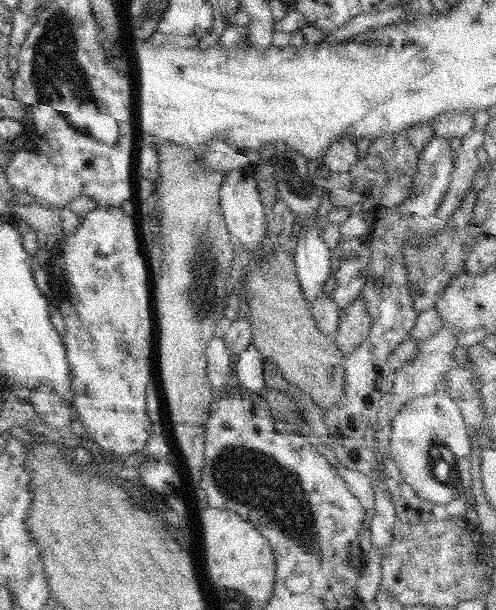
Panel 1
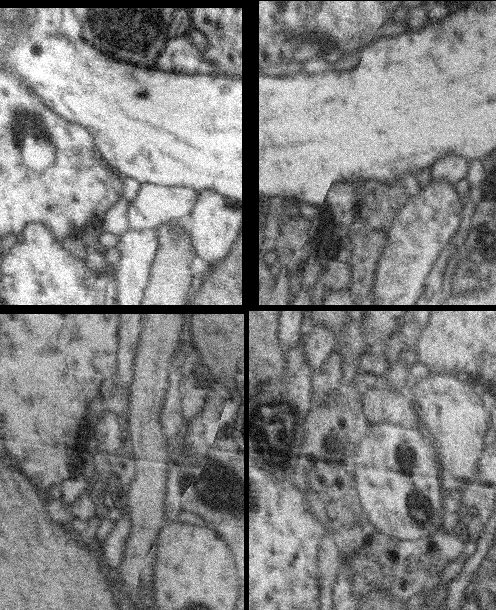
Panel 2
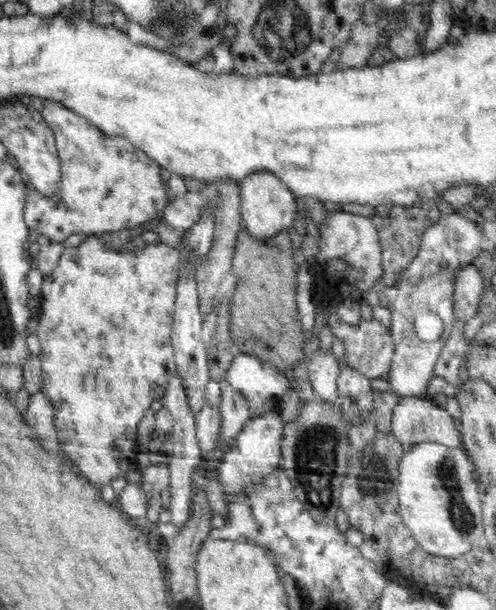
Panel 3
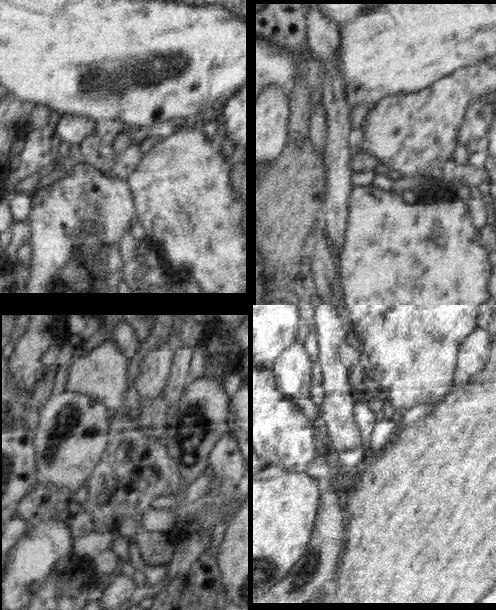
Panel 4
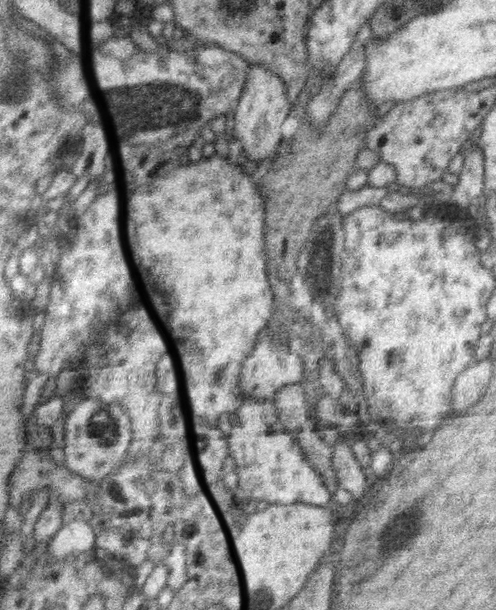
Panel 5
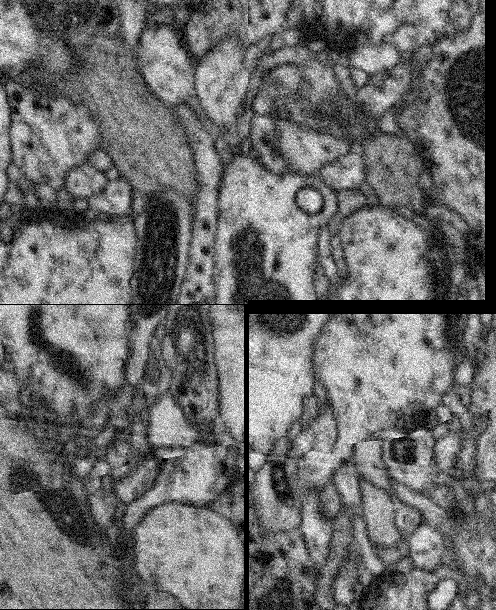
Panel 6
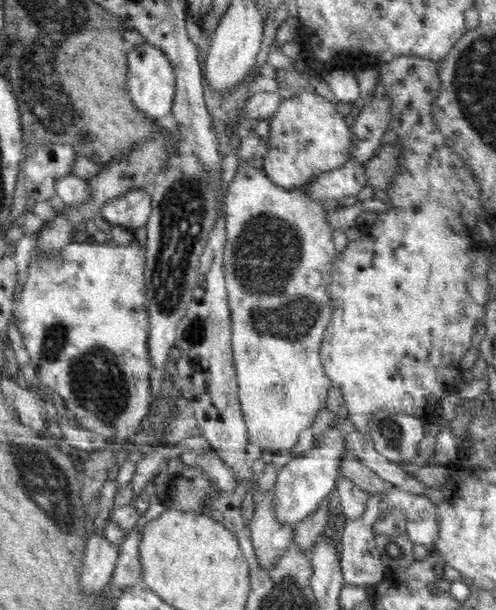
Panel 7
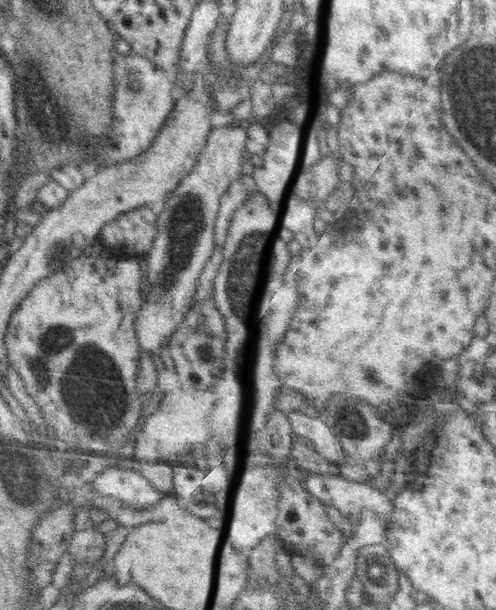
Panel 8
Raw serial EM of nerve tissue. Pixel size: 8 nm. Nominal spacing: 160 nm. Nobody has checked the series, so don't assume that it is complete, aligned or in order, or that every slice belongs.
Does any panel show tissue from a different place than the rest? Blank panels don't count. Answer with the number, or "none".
none

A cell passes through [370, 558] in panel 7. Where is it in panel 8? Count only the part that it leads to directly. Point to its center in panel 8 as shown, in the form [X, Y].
[348, 497]

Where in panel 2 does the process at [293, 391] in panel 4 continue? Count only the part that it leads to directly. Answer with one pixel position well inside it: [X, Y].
[194, 390]

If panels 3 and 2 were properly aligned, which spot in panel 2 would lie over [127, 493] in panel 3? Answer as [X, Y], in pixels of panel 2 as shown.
[69, 491]

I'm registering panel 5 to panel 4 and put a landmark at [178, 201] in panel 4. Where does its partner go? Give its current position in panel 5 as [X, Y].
[183, 237]

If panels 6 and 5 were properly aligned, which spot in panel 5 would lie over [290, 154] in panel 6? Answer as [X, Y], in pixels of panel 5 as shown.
[181, 145]

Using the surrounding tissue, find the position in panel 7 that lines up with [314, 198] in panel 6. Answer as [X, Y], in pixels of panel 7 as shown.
[336, 204]

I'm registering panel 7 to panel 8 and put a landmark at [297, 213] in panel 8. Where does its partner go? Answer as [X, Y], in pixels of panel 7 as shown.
[323, 194]

